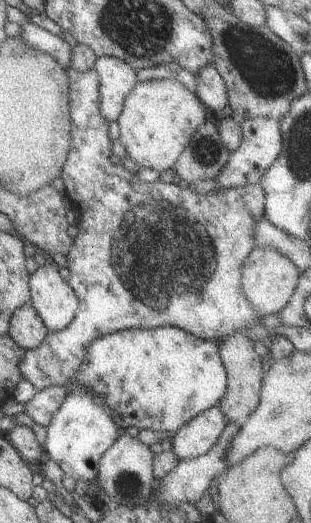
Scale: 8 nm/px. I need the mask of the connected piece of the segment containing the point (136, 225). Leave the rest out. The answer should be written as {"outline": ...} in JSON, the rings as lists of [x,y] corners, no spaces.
{"outline":[[[70,66],[66,69],[68,76],[68,113],[70,114],[70,152],[66,161],[62,166],[60,178],[63,181],[63,192],[69,200],[70,207],[78,211],[78,218],[75,224],[78,228],[77,235],[72,238],[72,245],[69,252],[65,255],[67,262],[67,284],[74,290],[75,296],[78,298],[78,309],[71,319],[71,322],[61,330],[47,331],[43,342],[32,349],[27,349],[23,358],[18,362],[23,379],[27,380],[35,391],[40,391],[50,386],[64,386],[73,377],[76,371],[82,366],[82,362],[86,360],[87,345],[96,338],[102,337],[104,334],[115,332],[121,329],[146,329],[151,327],[162,327],[169,325],[177,327],[195,338],[217,341],[227,335],[232,335],[241,329],[247,329],[259,324],[262,314],[243,296],[240,289],[240,268],[245,257],[254,247],[254,232],[252,229],[259,219],[263,216],[264,192],[257,184],[245,185],[242,187],[231,187],[230,189],[215,189],[215,192],[209,191],[205,194],[198,194],[191,188],[181,189],[177,183],[163,183],[163,181],[141,182],[138,181],[136,173],[132,174],[127,171],[120,163],[120,158],[111,153],[112,142],[107,137],[108,122],[99,112],[98,102],[98,76],[95,69],[89,68],[85,71],[76,71]]]}

